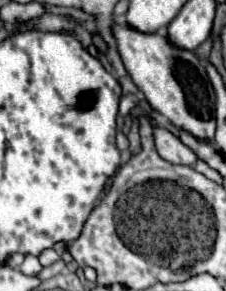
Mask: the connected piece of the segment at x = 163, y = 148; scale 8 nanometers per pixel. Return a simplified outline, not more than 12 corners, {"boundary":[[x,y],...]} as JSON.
{"boundary":[[149,119],[157,153],[175,165],[193,165],[197,155],[171,131]]}

